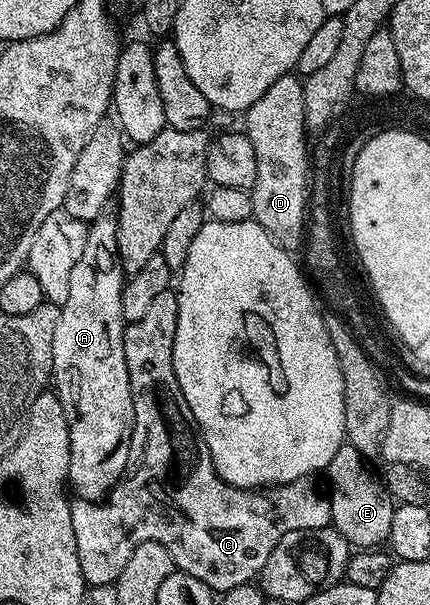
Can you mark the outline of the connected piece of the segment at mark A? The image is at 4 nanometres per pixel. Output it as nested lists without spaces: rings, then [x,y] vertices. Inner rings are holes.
[[[105,214],[88,224],[86,247],[82,250],[82,258],[78,258],[78,263],[70,273],[70,290],[66,293],[66,302],[59,305],[60,321],[54,329],[51,383],[56,396],[62,402],[62,410],[66,414],[70,430],[70,488],[73,493],[76,491],[75,495],[82,500],[99,502],[105,499],[108,493],[125,479],[129,471],[132,431],[136,423],[132,387],[124,353],[126,321],[122,314],[122,298],[125,283],[126,273],[118,254],[116,217]]]

